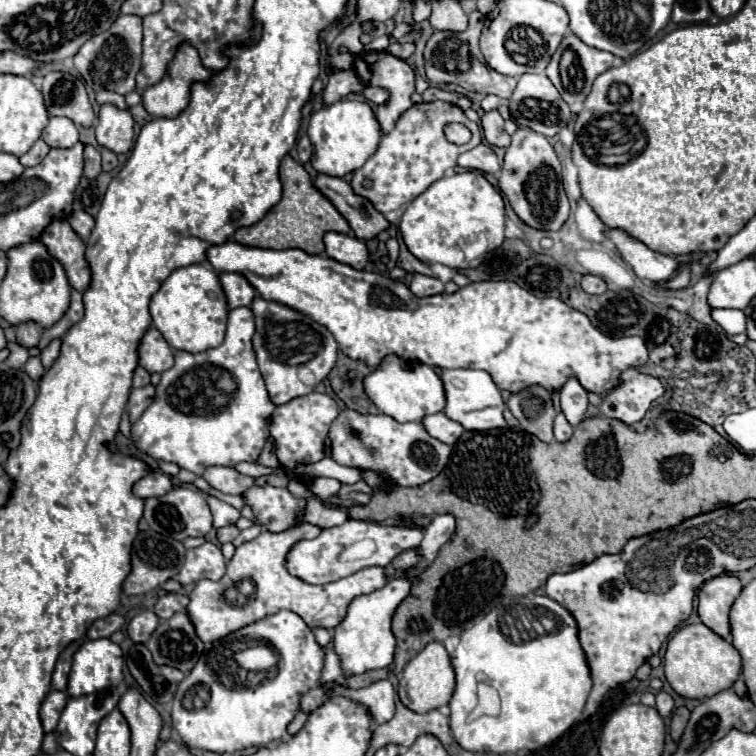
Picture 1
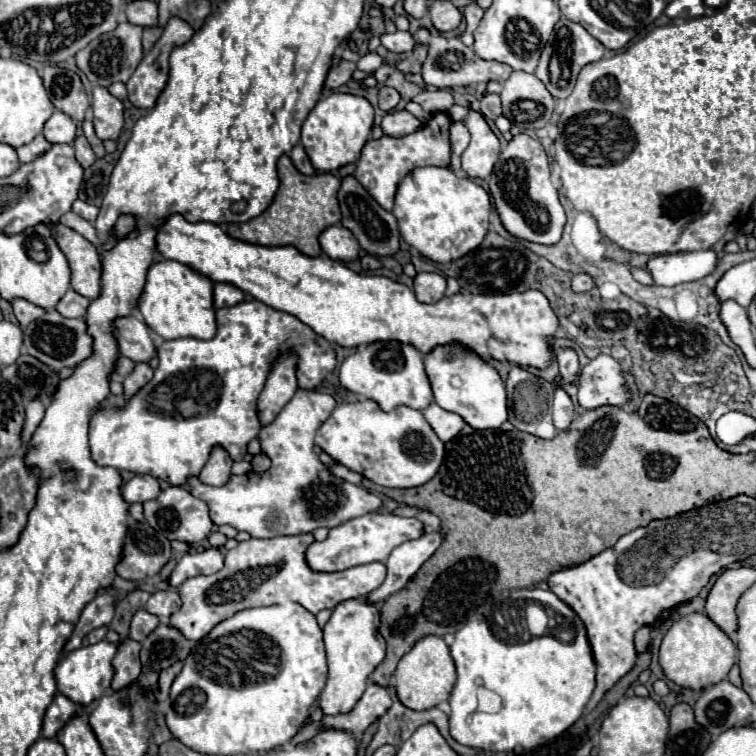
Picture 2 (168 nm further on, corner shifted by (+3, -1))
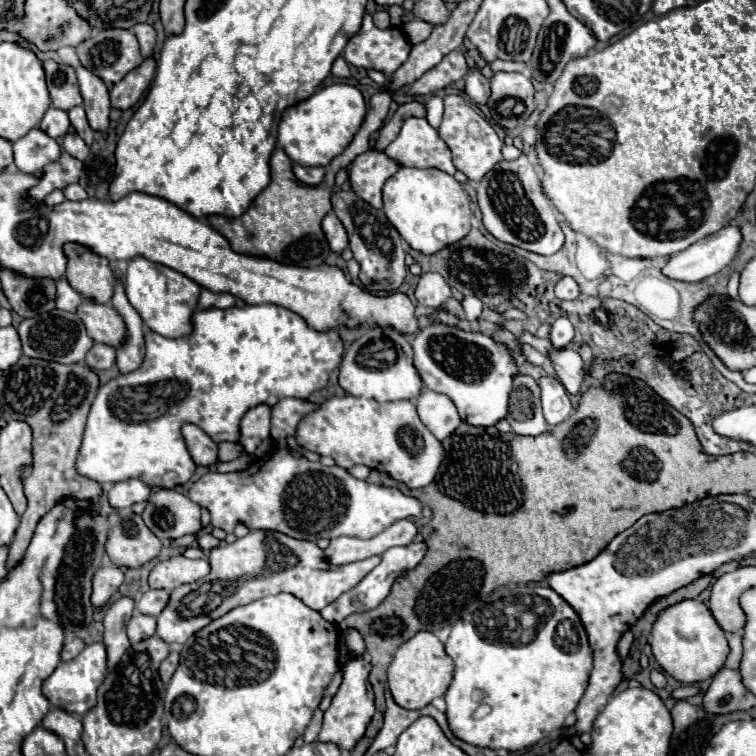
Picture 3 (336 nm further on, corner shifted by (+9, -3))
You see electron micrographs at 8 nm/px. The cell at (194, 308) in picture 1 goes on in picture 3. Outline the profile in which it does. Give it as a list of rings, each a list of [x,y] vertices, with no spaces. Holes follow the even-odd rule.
[[[142,256],[128,262],[126,296],[134,306],[134,310],[140,314],[142,322],[160,336],[180,338],[180,336],[192,334],[192,316],[198,308],[200,292],[202,292],[202,286],[198,286],[194,280],[190,280],[188,276],[168,266],[150,262]]]

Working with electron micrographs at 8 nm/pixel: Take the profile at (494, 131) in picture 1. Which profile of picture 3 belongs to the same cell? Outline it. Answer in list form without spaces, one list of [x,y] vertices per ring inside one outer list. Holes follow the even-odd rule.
[[[470,70],[470,74],[466,76],[466,88],[464,92],[470,96],[472,102],[476,104],[488,104],[490,98],[490,82],[476,70]]]

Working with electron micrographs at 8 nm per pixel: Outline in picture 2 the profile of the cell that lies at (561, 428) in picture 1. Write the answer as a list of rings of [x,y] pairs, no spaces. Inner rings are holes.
[[[556,386],[554,392],[554,426],[556,430],[566,430],[570,426],[570,422],[574,420],[574,404],[572,398],[568,396],[568,392],[560,386]]]

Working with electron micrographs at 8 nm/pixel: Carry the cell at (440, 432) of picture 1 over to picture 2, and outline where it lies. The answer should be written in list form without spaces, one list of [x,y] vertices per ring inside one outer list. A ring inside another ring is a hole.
[[[432,402],[422,414],[424,414],[424,418],[428,420],[428,424],[434,428],[434,432],[438,434],[438,438],[442,442],[452,440],[462,430],[462,426],[466,424],[458,414],[442,410],[436,402]]]

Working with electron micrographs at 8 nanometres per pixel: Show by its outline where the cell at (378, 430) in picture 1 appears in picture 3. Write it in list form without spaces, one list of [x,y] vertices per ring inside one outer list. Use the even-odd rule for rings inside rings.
[[[352,394],[328,398],[312,416],[306,416],[300,422],[296,440],[310,452],[332,456],[342,468],[362,464],[404,482],[412,490],[428,486],[444,458],[442,444],[420,422],[416,406],[408,400],[378,404],[376,400],[356,398]]]

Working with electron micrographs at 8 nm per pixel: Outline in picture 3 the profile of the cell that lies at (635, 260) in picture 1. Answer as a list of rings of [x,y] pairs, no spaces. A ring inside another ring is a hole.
[[[726,226],[670,256],[662,266],[662,274],[680,282],[700,282],[732,262],[740,240],[740,230],[736,226]]]

